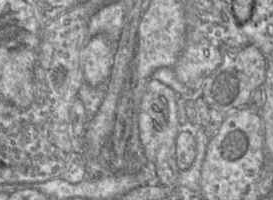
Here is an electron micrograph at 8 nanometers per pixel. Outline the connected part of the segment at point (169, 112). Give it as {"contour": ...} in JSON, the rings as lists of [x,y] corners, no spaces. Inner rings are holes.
{"contour":[[[151,78],[143,93],[138,113],[140,140],[150,165],[154,165],[163,145],[175,148],[176,137],[181,131],[177,116],[177,94],[159,80]]]}

